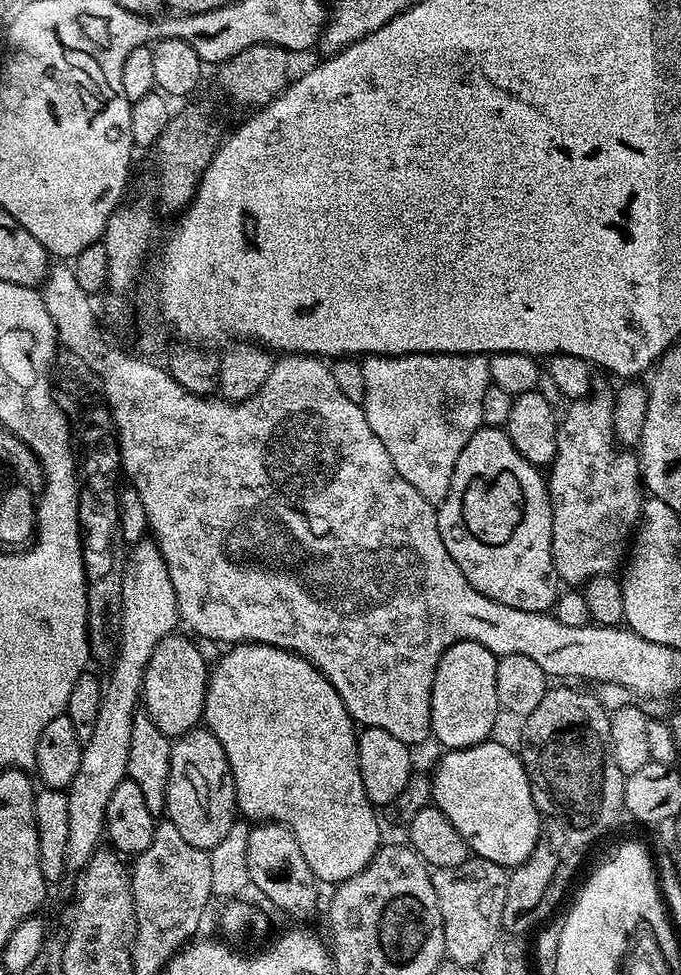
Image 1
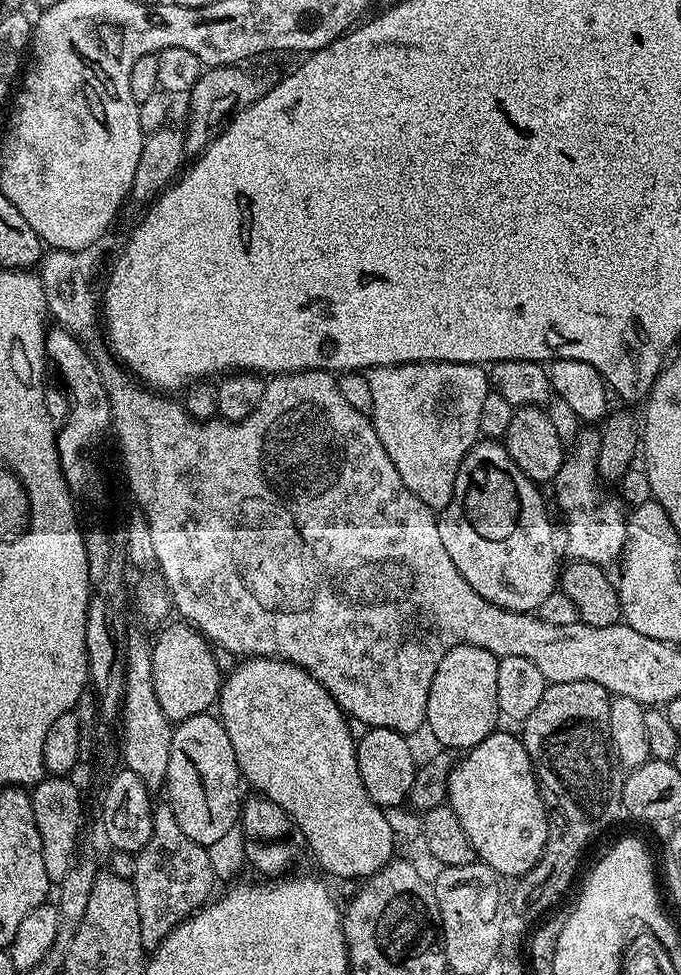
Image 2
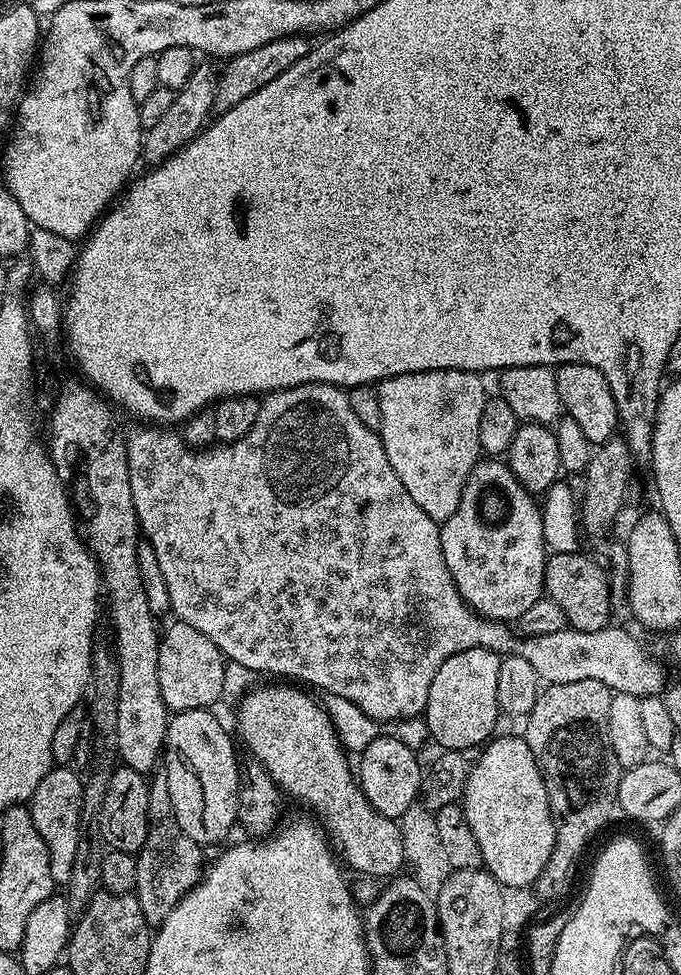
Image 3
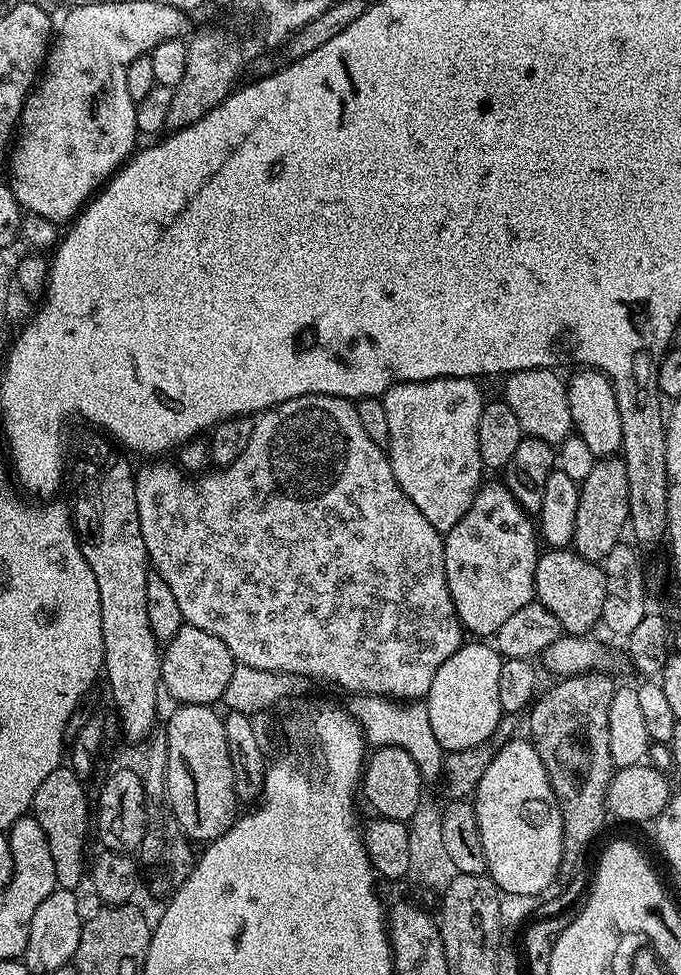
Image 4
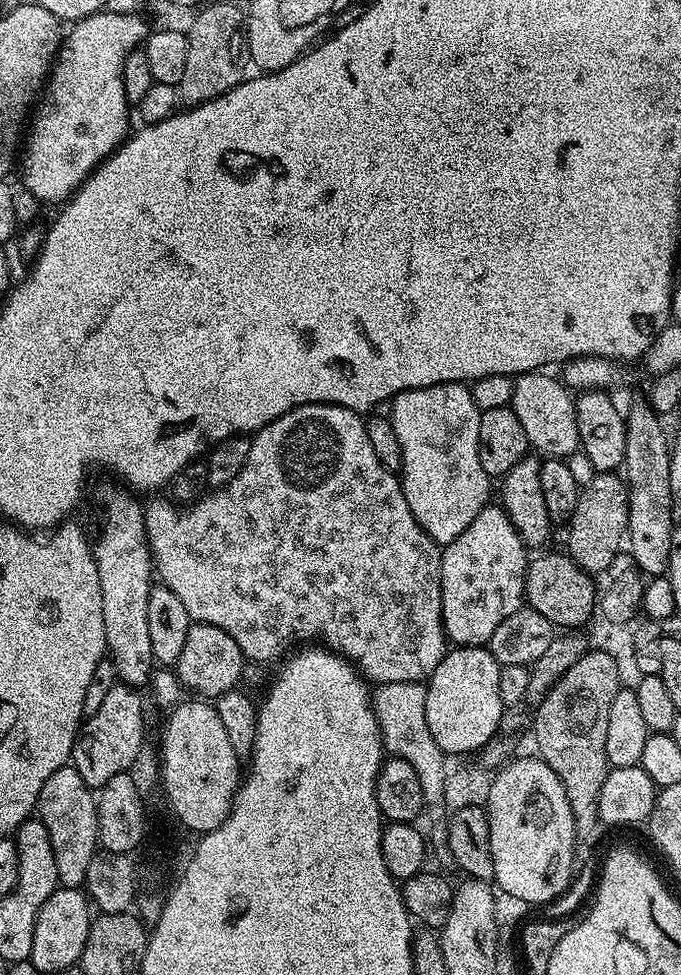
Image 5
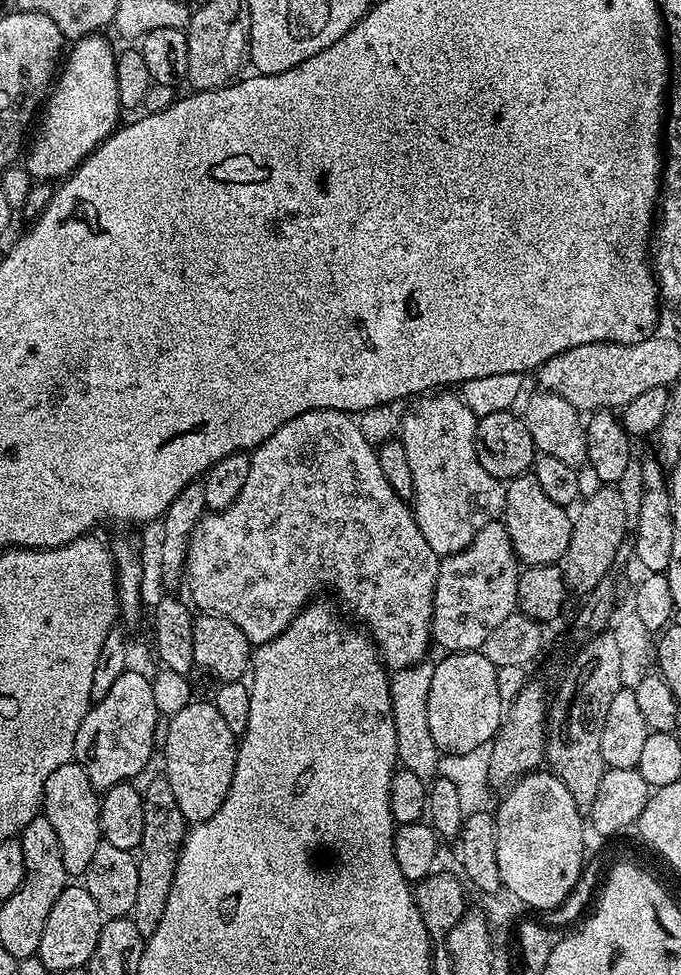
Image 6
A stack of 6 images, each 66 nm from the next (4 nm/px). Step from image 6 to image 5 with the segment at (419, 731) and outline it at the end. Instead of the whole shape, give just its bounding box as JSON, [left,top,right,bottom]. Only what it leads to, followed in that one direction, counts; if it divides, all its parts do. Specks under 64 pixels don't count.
[373,681,448,832]

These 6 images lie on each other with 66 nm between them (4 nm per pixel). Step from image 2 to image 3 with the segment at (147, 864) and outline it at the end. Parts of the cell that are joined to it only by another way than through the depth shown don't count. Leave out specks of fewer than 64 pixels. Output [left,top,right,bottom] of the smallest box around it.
[134,770,206,926]

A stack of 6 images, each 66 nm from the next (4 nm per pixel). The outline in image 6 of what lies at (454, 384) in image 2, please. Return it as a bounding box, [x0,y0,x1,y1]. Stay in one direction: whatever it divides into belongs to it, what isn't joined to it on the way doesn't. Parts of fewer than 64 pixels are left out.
[398,390,504,556]

